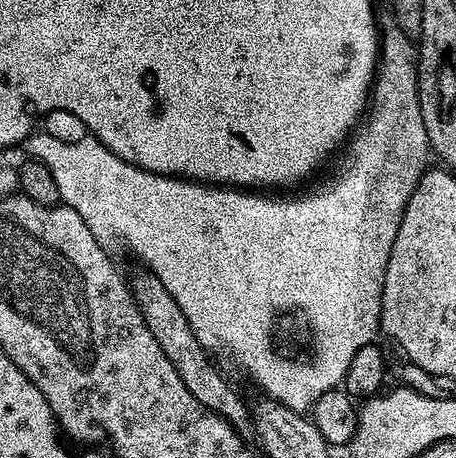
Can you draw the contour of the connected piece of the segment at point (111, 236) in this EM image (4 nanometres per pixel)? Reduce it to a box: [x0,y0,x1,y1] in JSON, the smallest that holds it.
[24,20,432,412]

